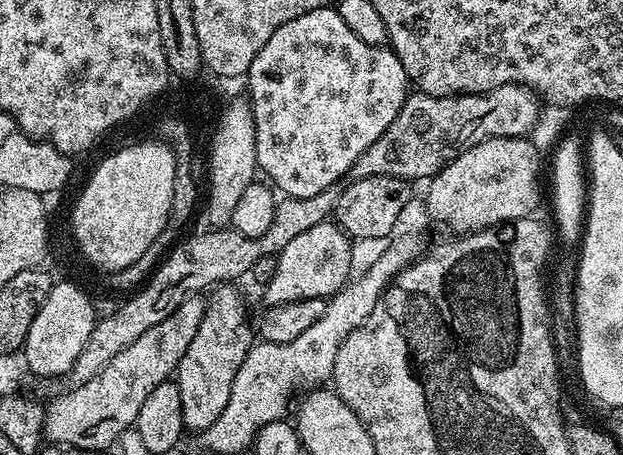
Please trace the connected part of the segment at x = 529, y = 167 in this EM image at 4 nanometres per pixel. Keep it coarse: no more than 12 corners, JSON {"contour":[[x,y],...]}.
{"contour":[[487,139],[428,179],[453,236],[530,217],[541,154]]}

